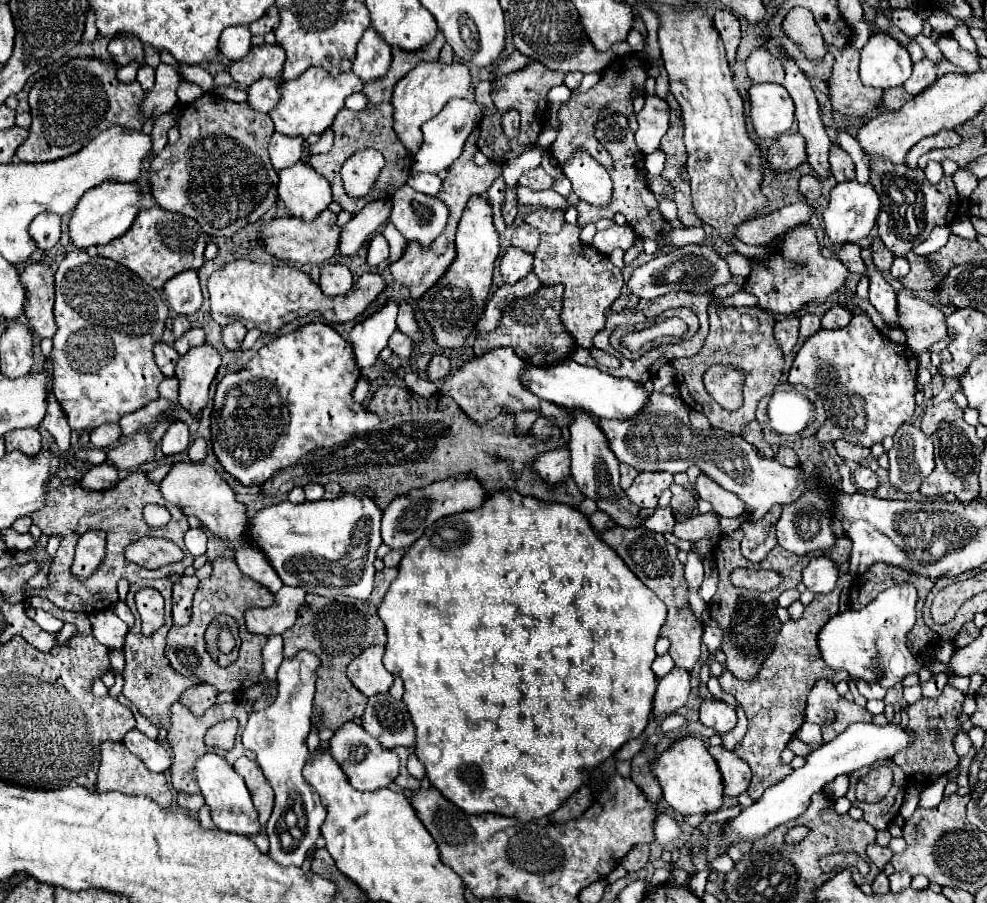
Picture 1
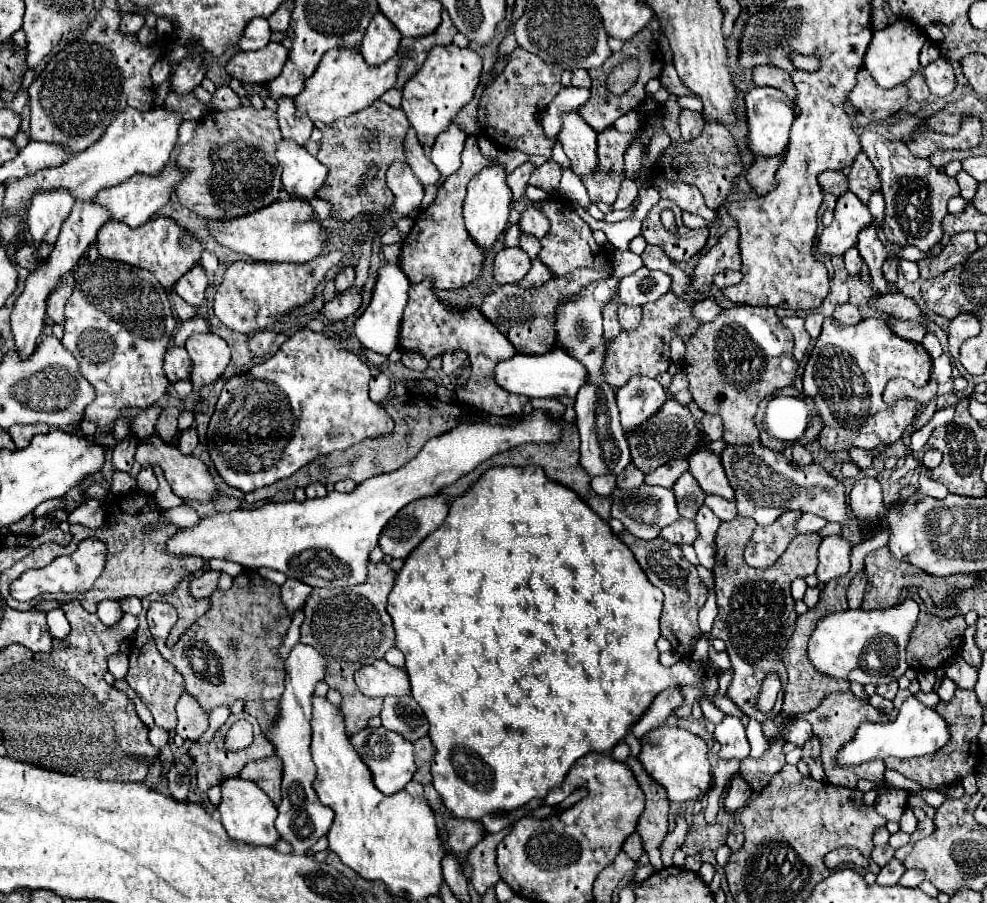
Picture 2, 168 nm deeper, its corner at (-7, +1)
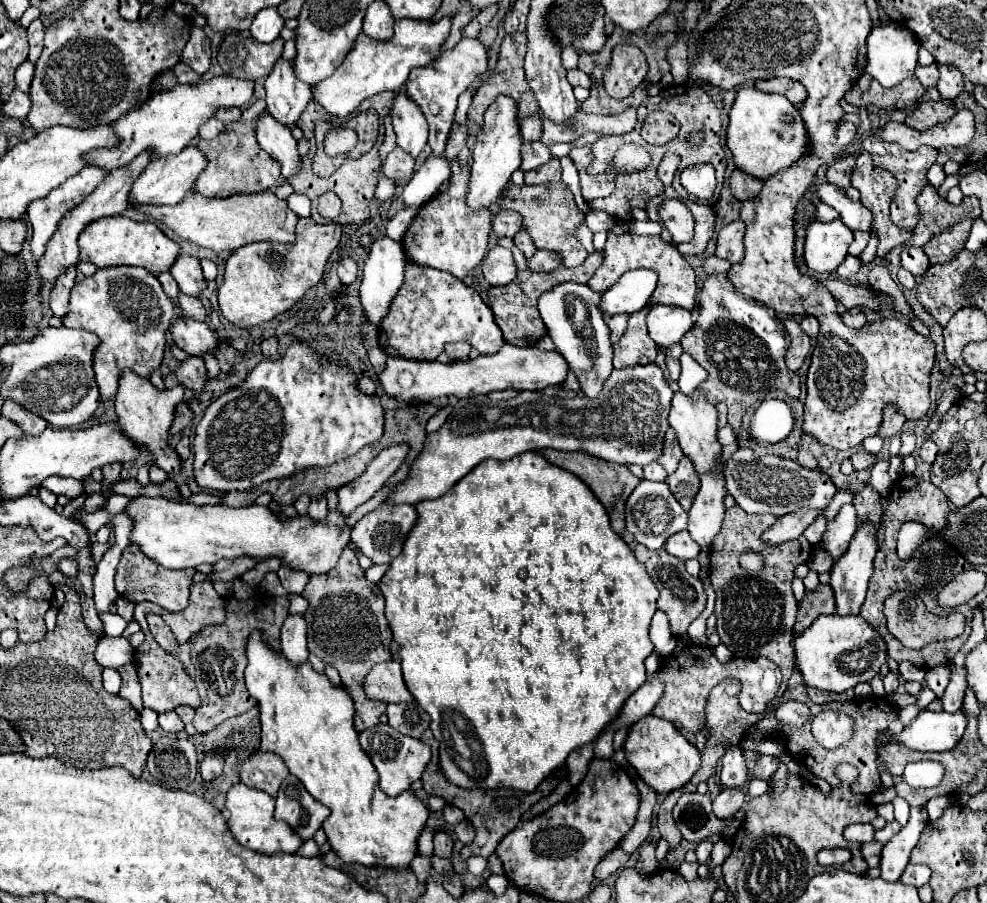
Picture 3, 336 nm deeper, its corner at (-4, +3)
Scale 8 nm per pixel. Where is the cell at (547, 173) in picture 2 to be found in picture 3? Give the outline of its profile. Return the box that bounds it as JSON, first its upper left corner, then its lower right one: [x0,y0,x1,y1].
[524,158,560,184]

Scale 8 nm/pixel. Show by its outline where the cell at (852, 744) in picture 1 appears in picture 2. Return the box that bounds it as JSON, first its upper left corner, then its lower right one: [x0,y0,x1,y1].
[837,696,949,766]

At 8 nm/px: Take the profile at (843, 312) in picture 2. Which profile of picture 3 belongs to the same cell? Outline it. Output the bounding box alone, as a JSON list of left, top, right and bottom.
[842,308,868,328]

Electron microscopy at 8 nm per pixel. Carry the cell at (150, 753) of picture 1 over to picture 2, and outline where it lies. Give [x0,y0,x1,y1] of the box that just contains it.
[149,726,169,748]

